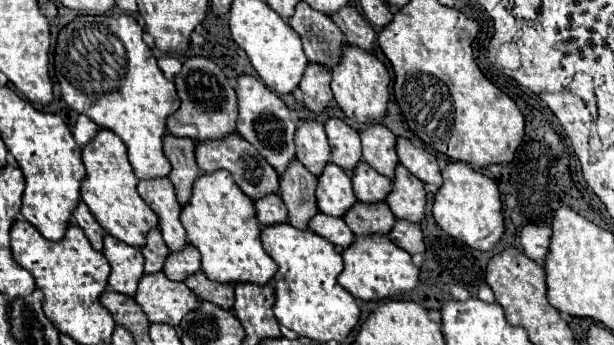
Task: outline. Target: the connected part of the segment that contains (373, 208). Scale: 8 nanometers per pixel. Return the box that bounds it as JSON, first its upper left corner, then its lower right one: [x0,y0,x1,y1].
[343,203,395,237]

